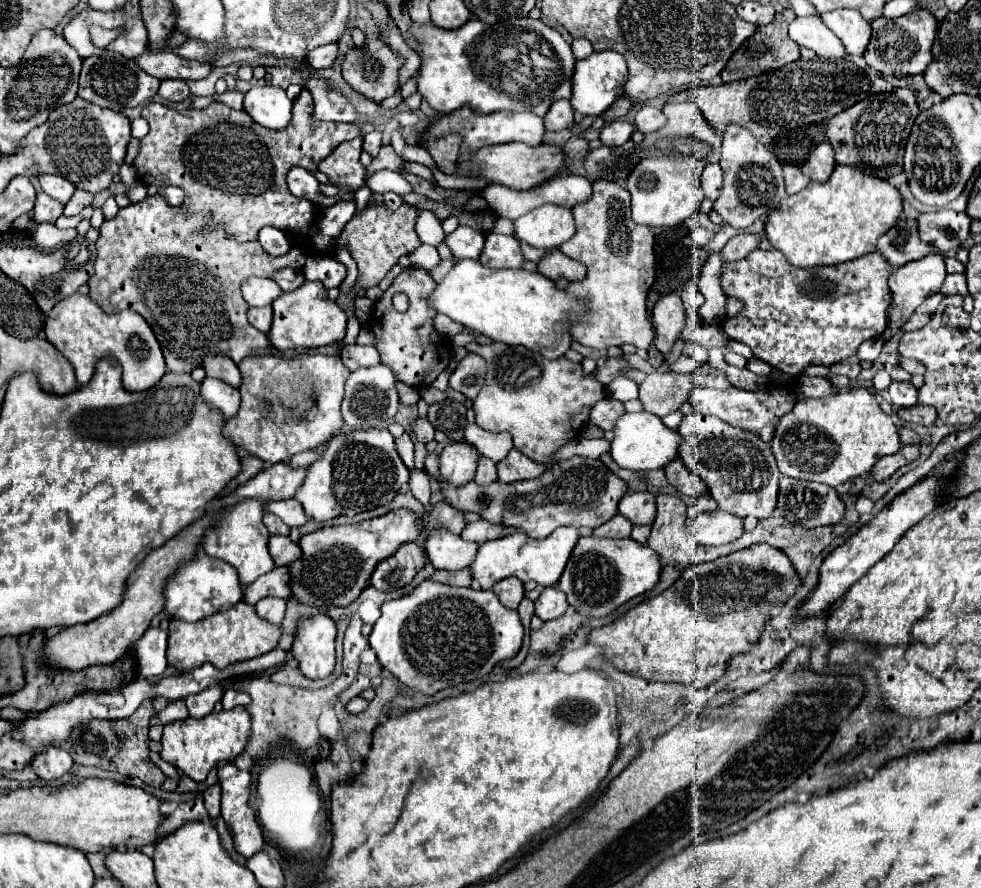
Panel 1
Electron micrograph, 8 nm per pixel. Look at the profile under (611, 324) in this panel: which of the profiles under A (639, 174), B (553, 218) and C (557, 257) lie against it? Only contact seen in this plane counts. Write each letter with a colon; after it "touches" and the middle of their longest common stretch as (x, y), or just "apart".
A: touches (630, 210)
B: touches (575, 228)
C: touches (577, 261)

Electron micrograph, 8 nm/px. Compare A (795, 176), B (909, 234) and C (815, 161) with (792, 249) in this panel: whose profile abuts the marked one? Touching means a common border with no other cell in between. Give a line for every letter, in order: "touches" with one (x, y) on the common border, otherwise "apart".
A: touches (800, 191)
B: touches (885, 233)
C: touches (828, 179)

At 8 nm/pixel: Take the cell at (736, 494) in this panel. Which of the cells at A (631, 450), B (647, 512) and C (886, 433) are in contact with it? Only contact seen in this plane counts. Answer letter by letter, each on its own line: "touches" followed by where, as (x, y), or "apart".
A: touches (680, 443)
B: apart
C: touches (775, 459)

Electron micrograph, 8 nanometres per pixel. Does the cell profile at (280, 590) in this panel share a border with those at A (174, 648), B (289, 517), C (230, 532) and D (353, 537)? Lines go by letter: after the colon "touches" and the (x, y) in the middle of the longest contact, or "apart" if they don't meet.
A: touches (247, 602)
B: apart
C: touches (260, 575)
D: touches (289, 580)

